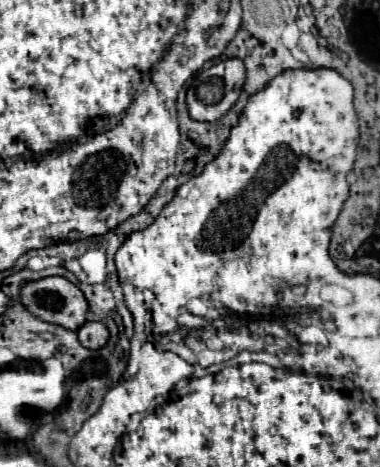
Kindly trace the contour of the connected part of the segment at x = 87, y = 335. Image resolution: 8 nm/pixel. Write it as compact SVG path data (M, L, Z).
M86 321L86 325L78 329L78 339L88 349L100 349L108 341L108 329L102 321Z

